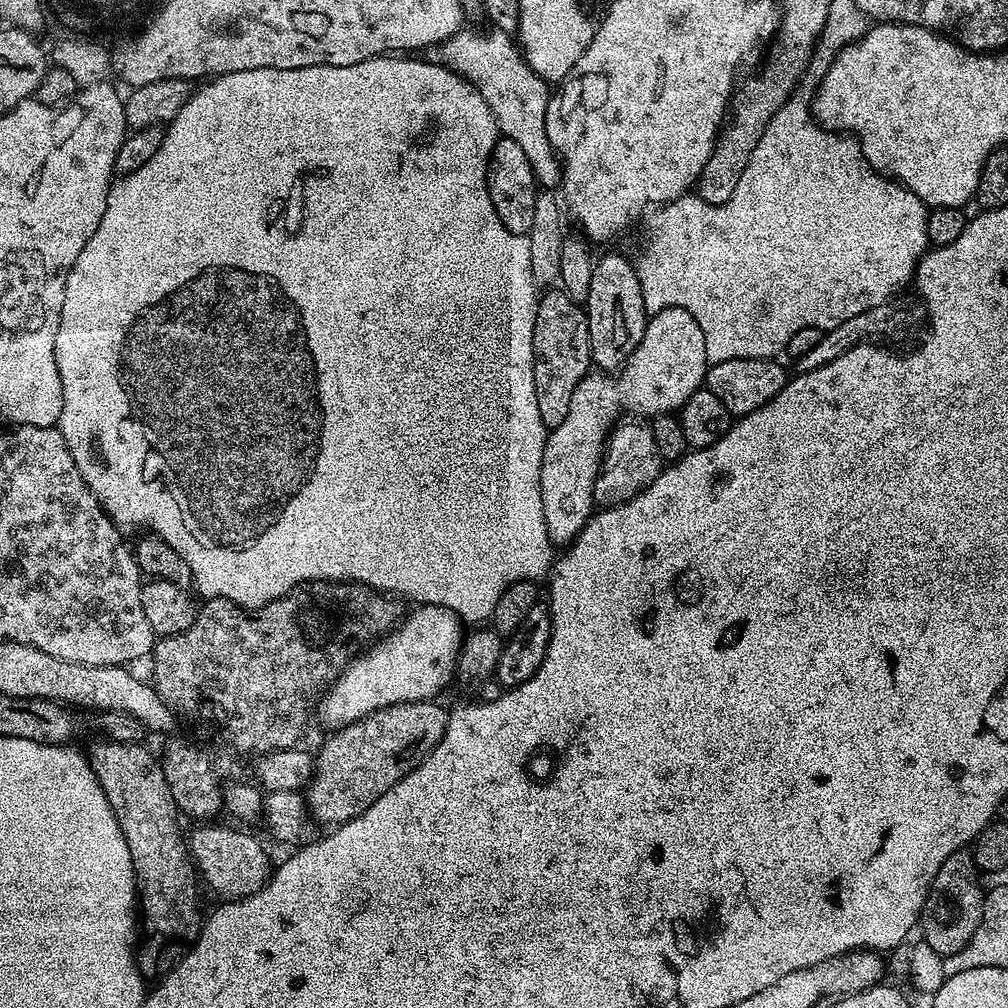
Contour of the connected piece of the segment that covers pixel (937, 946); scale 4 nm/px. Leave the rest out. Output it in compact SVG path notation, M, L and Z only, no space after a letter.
M961 850L950 854L946 862L938 869L938 874L928 891L924 907L920 910L919 931L924 931L923 943L930 946L938 955L953 956L962 946L966 946L978 930L980 919L984 913L985 893L980 892L980 884L976 881L977 866L971 851Z

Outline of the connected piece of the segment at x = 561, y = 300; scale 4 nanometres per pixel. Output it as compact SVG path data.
M563 290L548 292L545 296L543 293L536 306L534 322L534 394L538 394L538 414L542 414L545 428L562 426L578 382L584 380L592 367L587 311Z

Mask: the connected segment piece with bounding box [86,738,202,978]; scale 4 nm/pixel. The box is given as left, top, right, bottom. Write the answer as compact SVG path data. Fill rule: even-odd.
M107 738L93 740L96 741L86 748L86 755L98 778L98 786L102 786L102 794L106 794L106 802L110 802L110 810L114 810L114 818L118 818L118 826L126 838L126 846L130 846L130 858L134 862L138 889L138 908L142 913L142 928L153 932L153 936L141 948L139 945L138 967L141 976L160 978L189 952L190 946L196 943L196 937L200 935L202 915L200 916L200 908L196 905L198 869L188 851L185 833L180 833L180 828L176 825L178 811L159 759L155 755L152 757L140 742L123 744Z

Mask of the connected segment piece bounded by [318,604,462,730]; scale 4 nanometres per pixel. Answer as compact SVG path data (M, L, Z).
M437 604L413 608L391 632L369 643L363 649L364 656L349 659L340 677L319 697L318 716L320 712L320 720L328 730L346 728L395 704L439 697L439 692L454 680L462 643L460 617Z

